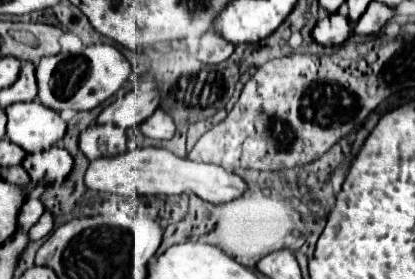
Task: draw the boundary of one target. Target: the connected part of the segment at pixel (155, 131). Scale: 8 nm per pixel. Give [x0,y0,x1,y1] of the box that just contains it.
[142,108,176,140]

